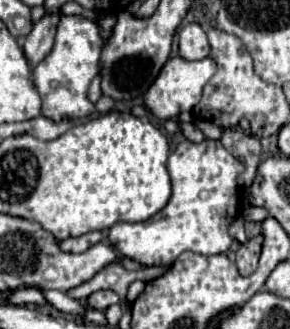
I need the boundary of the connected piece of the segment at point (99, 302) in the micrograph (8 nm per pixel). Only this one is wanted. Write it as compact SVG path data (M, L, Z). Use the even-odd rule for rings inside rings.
M97 291L87 299L87 305L99 311L105 311L109 305L115 305L115 303L119 303L119 295L115 291Z

